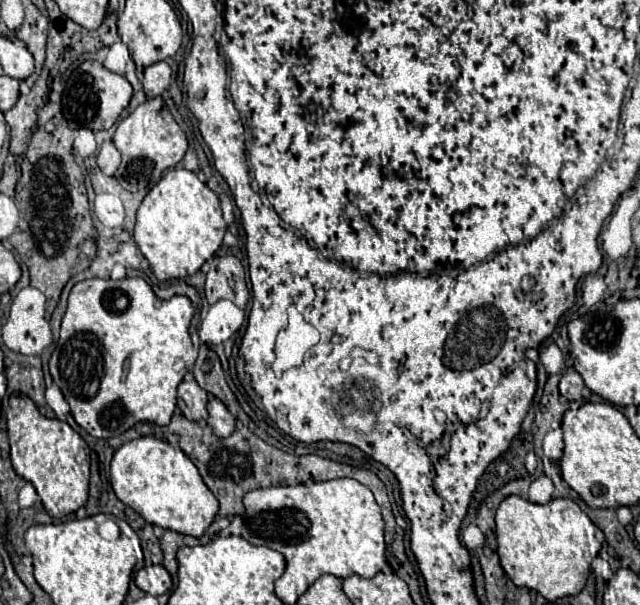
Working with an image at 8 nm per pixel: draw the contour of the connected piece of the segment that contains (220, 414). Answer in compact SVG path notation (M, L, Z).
M210 398L210 402L208 402L208 424L216 436L226 438L234 432L236 420L218 398Z

